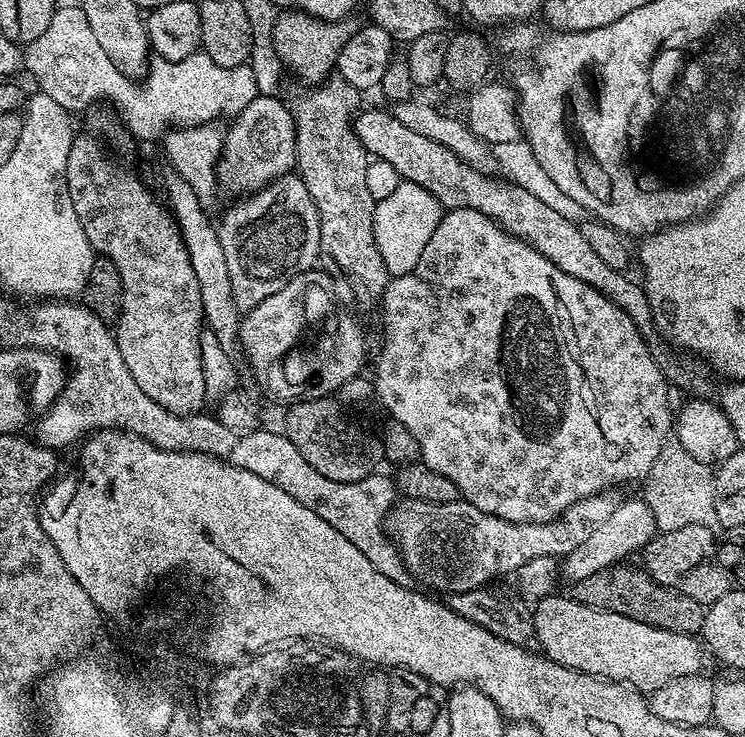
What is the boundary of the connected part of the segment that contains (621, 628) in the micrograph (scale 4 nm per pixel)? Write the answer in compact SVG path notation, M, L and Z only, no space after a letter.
M553 594L535 601L532 631L535 643L541 644L539 647L543 655L563 668L601 676L603 680L616 680L645 694L657 692L666 686L666 682L705 671L706 648L695 635L662 630L658 626L626 618L626 614L609 612L603 606L591 608L580 600L560 595Z

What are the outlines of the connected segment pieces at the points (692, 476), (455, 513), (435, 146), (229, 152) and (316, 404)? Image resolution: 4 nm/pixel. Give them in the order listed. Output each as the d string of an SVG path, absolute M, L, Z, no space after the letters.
M674 438L665 443L642 482L642 499L650 506L657 529L669 532L692 523L717 529L720 524L714 506L714 476L711 465L698 462L692 454L687 453L679 440Z
M619 491L595 492L590 498L574 502L574 506L556 519L537 524L503 520L478 510L478 506L463 498L450 504L404 498L388 513L386 531L413 581L421 580L427 589L437 593L469 592L491 585L499 576L511 577L525 562L530 562L530 558L563 558L570 550L582 546L582 542L618 510L622 496L616 492Z
M366 108L355 117L354 131L369 157L376 159L377 156L378 159L385 160L400 175L401 181L430 190L430 194L438 198L440 207L445 210L469 208L486 214L512 235L527 240L546 258L550 258L550 262L554 262L558 270L570 274L570 278L578 278L578 282L586 282L586 286L594 286L603 296L613 300L632 319L634 326L638 326L669 385L676 387L677 384L680 388L699 386L705 369L691 355L671 356L667 352L669 349L658 335L656 324L652 320L650 302L644 292L643 283L639 279L631 280L627 271L619 272L614 270L614 266L606 266L606 262L602 262L601 256L591 248L590 242L586 242L584 229L580 224L570 222L562 218L562 214L550 210L550 206L546 206L542 198L534 198L530 190L522 190L522 186L504 178L495 180L495 175L472 168L462 162L458 154L446 150L446 146L426 138L423 134L417 134L415 130L410 130L410 126L402 126L402 122L398 122L398 118L393 116L391 111Z
M257 94L250 103L233 117L233 124L227 125L224 133L224 147L220 149L220 163L216 166L216 179L228 192L246 194L263 188L270 181L287 175L296 163L296 123L289 105L276 96Z
M315 396L313 400L293 403L284 420L283 431L288 440L302 450L302 458L318 470L330 482L362 482L362 478L373 475L379 464L385 463L384 442L379 435L359 428L344 413L345 405L332 396Z

